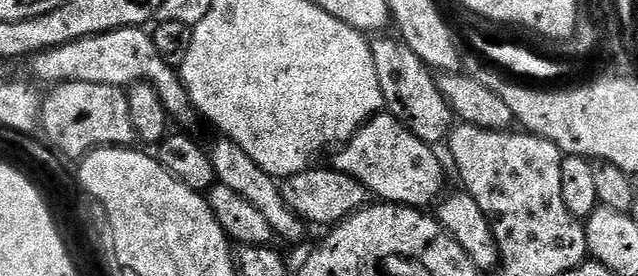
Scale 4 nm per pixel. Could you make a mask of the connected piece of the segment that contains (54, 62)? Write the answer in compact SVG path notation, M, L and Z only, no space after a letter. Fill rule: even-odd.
M143 28L115 29L97 37L78 39L62 47L47 49L35 53L30 58L30 65L33 75L38 80L45 81L48 87L64 85L67 81L127 87L135 82L145 81L154 87L154 91L158 91L158 99L162 99L169 118L175 124L177 121L180 125L192 125L198 121L198 114L184 86L183 76L168 65L162 55L158 55L158 47L154 47L151 32Z

